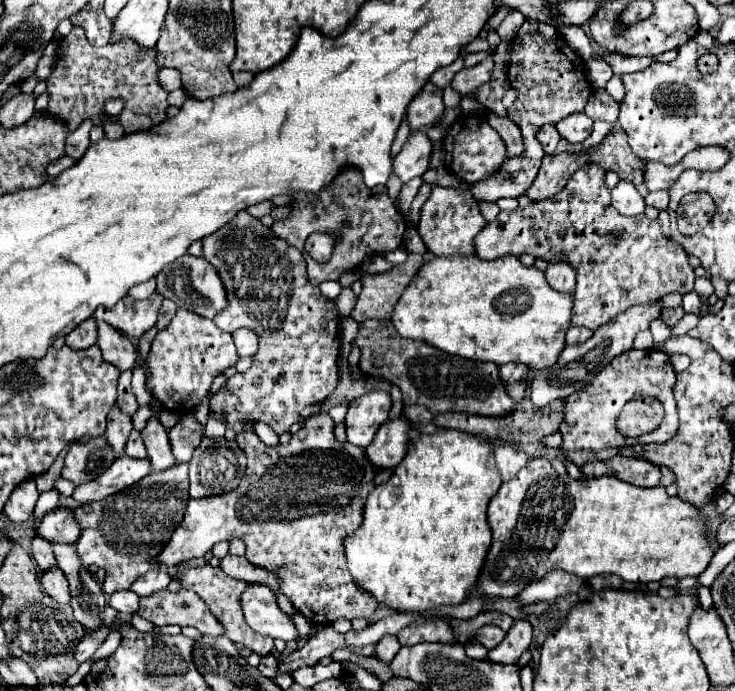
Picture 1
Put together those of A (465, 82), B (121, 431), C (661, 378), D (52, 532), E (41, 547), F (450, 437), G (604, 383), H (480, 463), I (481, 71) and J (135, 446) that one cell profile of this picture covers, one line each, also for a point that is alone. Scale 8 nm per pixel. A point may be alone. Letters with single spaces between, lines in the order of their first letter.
A I
B
C G
D
E
F H
J

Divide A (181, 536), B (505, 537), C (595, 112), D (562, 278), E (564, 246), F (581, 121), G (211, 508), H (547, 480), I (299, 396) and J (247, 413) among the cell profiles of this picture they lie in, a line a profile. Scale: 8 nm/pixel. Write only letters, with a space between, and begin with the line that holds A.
A G
B H
C
D
E
F
I J

